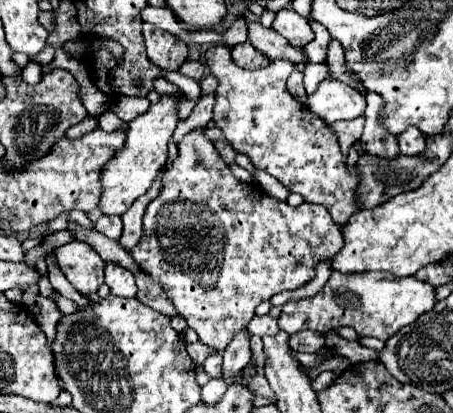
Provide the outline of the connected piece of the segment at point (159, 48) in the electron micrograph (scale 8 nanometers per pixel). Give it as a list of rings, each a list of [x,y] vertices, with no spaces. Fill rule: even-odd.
[[[143,24],[143,38],[149,60],[163,70],[179,70],[189,56],[189,48],[183,40],[165,30],[159,30],[153,24]]]

